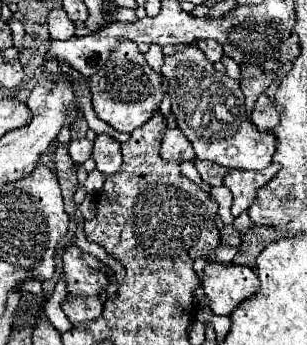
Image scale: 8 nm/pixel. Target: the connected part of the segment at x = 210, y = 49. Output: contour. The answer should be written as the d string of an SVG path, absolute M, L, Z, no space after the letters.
M202 39L202 41L196 41L196 45L198 45L198 49L206 55L206 59L208 59L210 63L220 61L220 59L222 59L222 55L224 55L222 47L220 47L214 39Z

